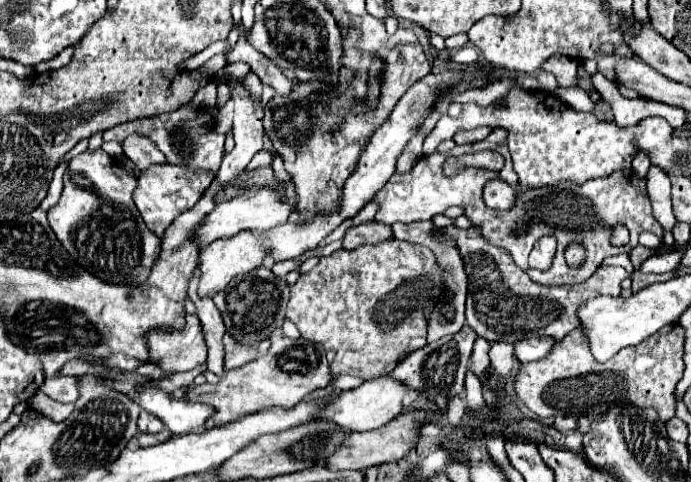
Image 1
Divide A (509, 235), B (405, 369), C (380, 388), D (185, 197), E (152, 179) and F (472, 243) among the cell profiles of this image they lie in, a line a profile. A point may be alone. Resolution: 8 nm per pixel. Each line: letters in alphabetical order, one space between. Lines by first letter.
A
B
C
D E
F

